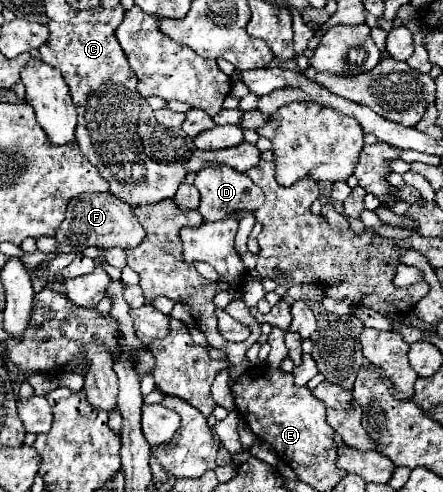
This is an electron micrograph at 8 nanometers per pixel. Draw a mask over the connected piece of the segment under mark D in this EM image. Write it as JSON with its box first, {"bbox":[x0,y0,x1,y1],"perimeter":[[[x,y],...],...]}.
{"bbox":[194,165,264,221],"perimeter":[[[208,165],[204,169],[200,169],[194,175],[194,185],[200,191],[200,215],[204,215],[206,221],[216,221],[216,219],[224,219],[224,217],[236,217],[242,219],[246,213],[254,213],[262,203],[264,203],[264,193],[252,185],[252,181],[248,181],[246,173],[240,173],[228,165]]]}

